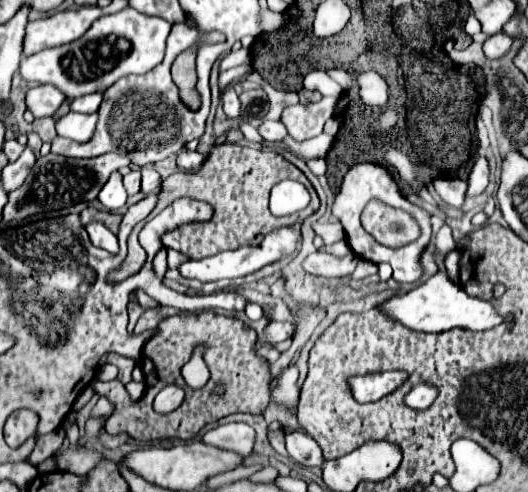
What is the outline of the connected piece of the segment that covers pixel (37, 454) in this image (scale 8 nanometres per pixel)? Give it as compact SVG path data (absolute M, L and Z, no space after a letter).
M59 428L59 432L53 432L53 434L45 434L37 436L35 448L33 448L33 454L31 454L31 460L33 464L39 464L41 460L47 460L49 456L53 456L53 452L57 452L65 440L65 430Z

